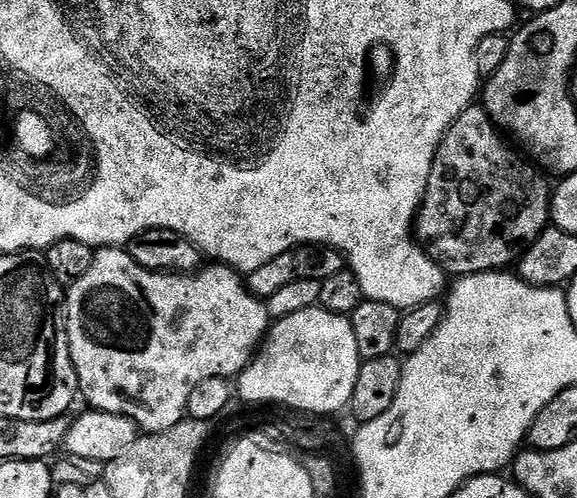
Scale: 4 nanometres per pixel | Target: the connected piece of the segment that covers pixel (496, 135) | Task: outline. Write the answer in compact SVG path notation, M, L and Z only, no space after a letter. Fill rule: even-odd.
M473 103L468 106L466 111L462 111L462 115L456 117L456 122L444 132L444 137L440 141L438 151L442 151L442 153L462 153L462 143L474 143L476 151L466 153L464 161L454 165L456 167L454 181L470 183L470 191L478 191L478 203L480 203L478 207L482 207L482 209L478 209L480 213L476 217L476 213L462 209L458 203L448 205L450 207L448 209L450 213L446 215L448 223L442 223L444 233L454 239L456 233L460 233L462 229L464 231L460 233L462 243L458 245L456 253L442 249L440 251L442 259L435 261L445 274L467 275L507 270L509 267L515 266L541 233L549 228L550 185L547 185L542 178L536 177L537 170L527 160L524 162L518 154L512 152L511 147L503 139L505 140L501 130L493 125L492 118L488 116L487 111L479 104ZM468 229L472 229L476 237L480 237L476 233L476 231L480 231L482 237L486 237L486 239L482 239L480 245L468 245L468 241L464 243L464 233Z

